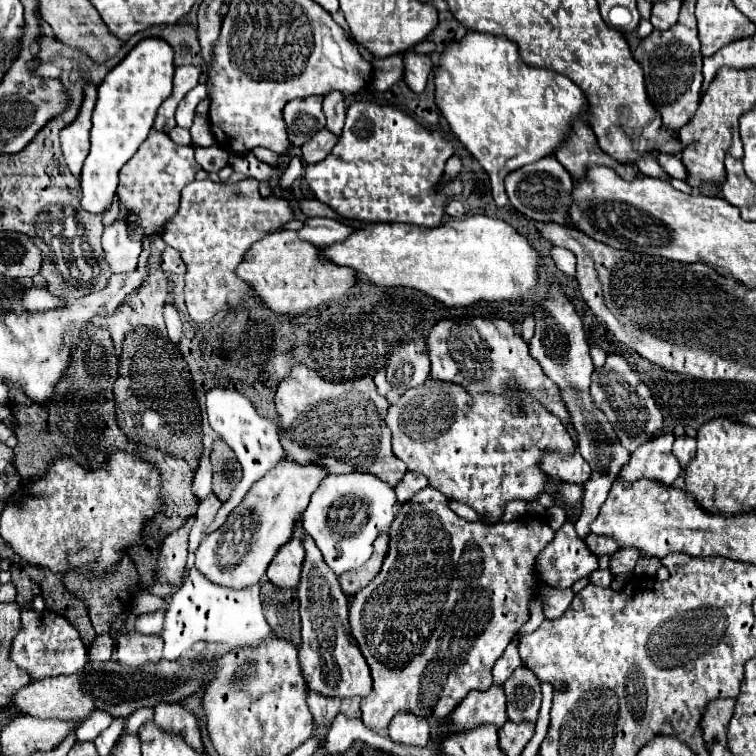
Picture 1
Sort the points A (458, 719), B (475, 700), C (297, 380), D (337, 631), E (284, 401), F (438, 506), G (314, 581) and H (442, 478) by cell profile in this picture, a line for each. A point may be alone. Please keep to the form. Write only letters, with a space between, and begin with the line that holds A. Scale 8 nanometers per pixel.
A B
C E
D G
F
H

